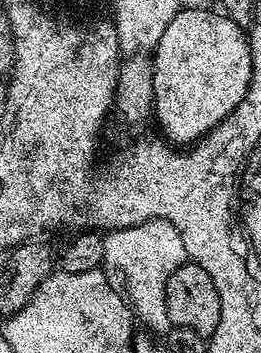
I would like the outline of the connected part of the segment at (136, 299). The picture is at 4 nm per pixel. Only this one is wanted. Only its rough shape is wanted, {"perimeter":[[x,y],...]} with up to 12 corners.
{"perimeter":[[158,217],[103,234],[103,275],[156,323],[178,231]]}

